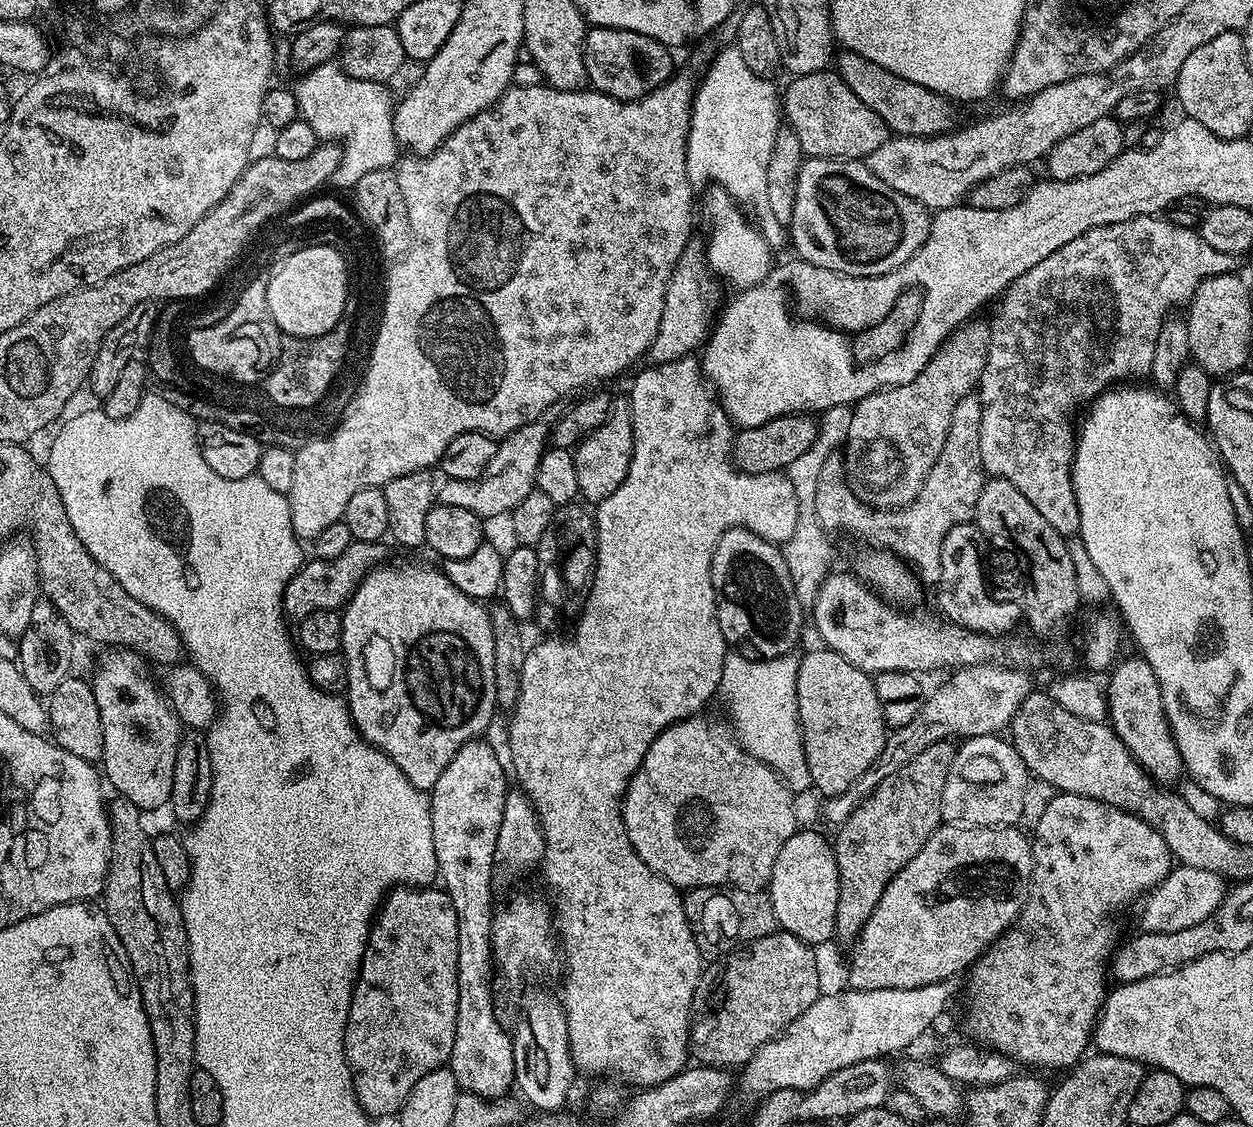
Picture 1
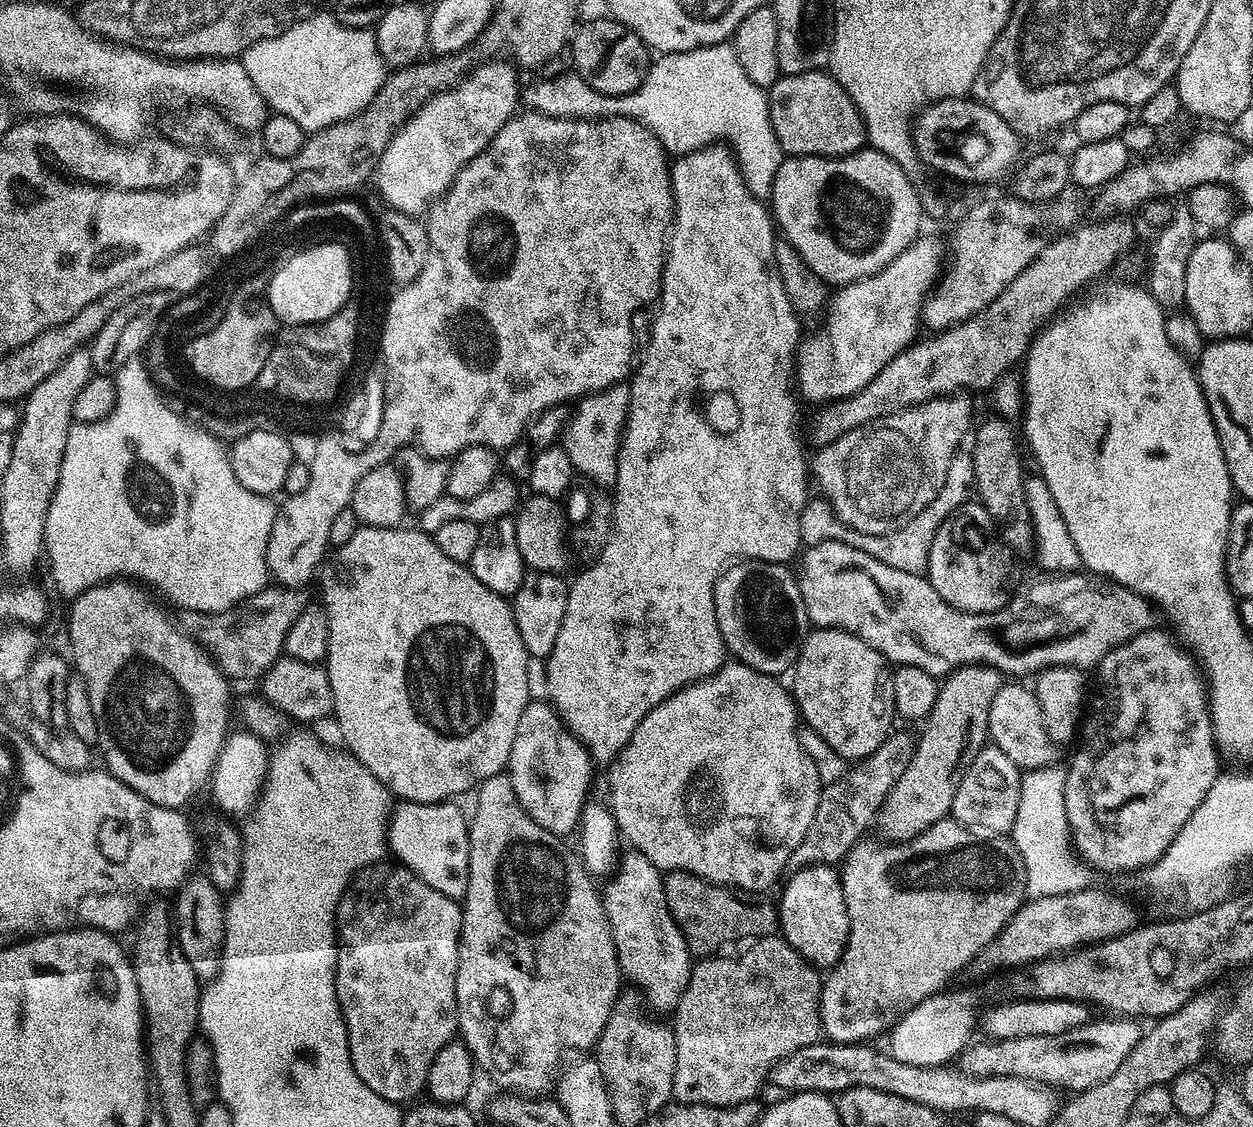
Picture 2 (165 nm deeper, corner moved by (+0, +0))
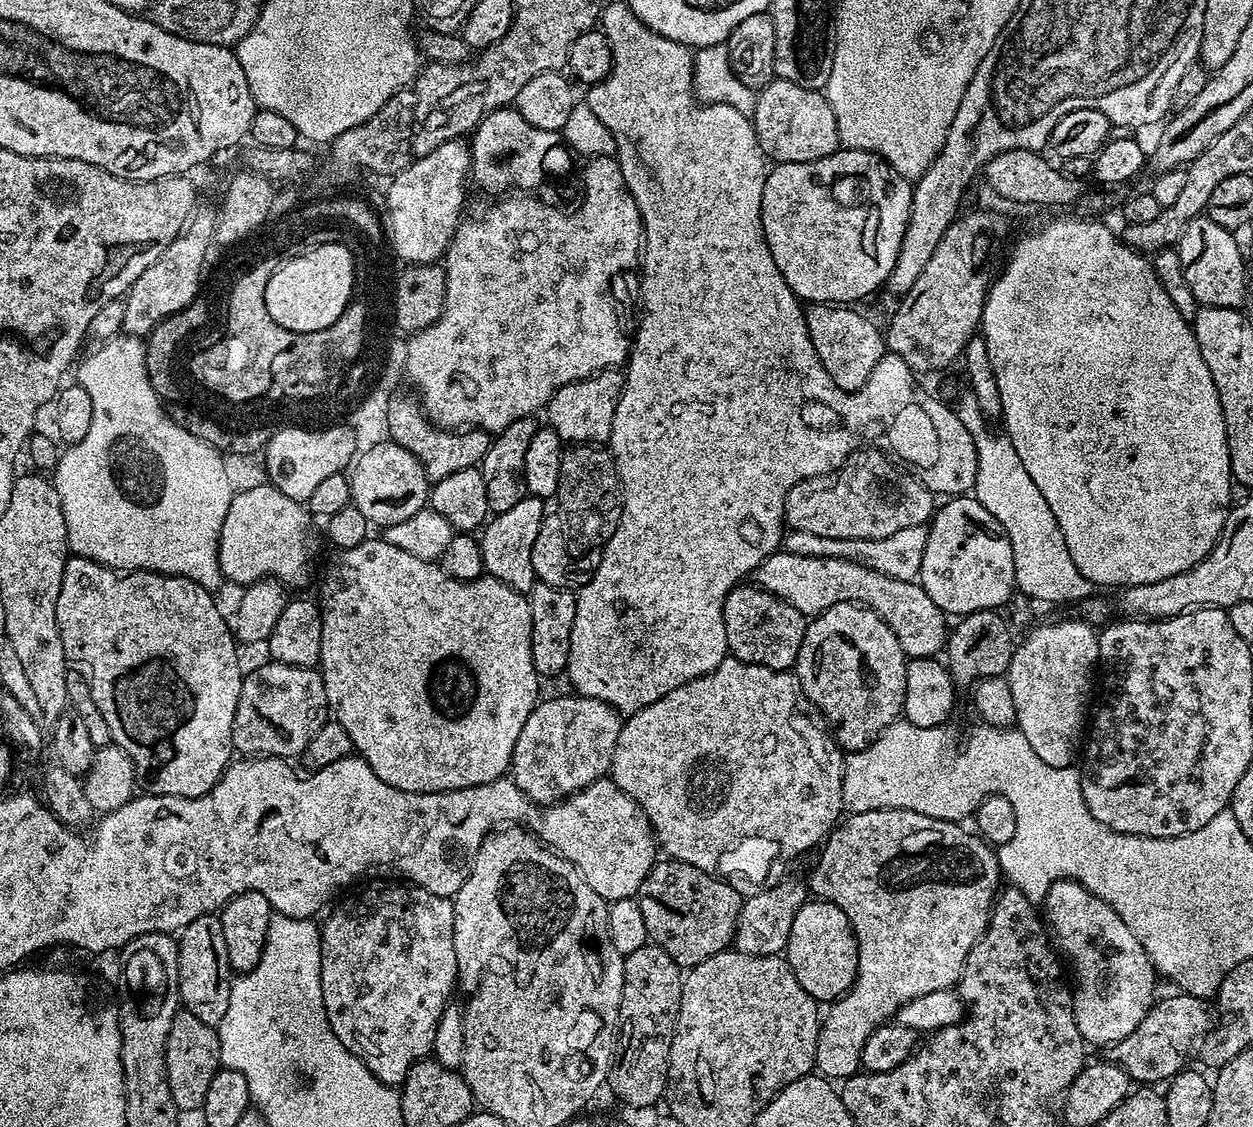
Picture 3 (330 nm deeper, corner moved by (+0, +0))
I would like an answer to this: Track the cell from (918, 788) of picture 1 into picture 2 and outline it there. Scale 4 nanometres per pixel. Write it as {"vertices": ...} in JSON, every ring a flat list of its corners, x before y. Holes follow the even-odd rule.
{"vertices":[[966,664,943,677,940,693,932,707,933,713,923,725,924,733,920,740,918,736,912,758,879,810,879,835,885,841,915,840,918,834,924,833,951,813,962,761,980,751,980,736,988,730,990,702,994,702,994,694,998,694,1005,682,1000,669,993,668,991,664],[968,731,972,731,969,736],[976,732,980,732,980,736],[967,736,968,741,964,744]]}

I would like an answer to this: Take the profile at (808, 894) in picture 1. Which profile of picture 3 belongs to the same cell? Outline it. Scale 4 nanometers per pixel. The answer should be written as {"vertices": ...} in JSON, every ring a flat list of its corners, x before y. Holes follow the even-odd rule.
{"vertices":[[819,898,809,899,794,914,794,926,790,926,790,938,786,959,794,970,794,978,802,982,802,990,818,1002,839,999,856,980,858,970,858,946,850,922,836,904]]}

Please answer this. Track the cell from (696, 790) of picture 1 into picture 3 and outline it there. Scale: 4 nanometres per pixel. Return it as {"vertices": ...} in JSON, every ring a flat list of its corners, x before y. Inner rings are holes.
{"vertices":[[726,658,712,672,670,690,670,694,658,698,658,702,650,702,650,706,631,713,620,726,618,742,612,755,610,779,618,786,618,790,622,790,642,809,648,825,652,827,659,851,667,859,681,860,706,874,721,877,729,882,740,882,740,879,744,879,748,884,764,886,769,883,768,875,779,860,792,860,799,852,808,852,812,847,815,849,832,829,837,827,841,819,840,812,842,813,844,808,842,782,846,756,840,745,831,735,826,734,823,727,796,728,792,715,796,712,798,685,791,671,776,672,744,658,732,659]]}

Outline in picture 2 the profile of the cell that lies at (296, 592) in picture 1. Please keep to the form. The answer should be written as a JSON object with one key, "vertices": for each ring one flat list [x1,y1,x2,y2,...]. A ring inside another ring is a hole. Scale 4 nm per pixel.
{"vertices":[[270,584,263,590,252,593,240,604,221,609,219,612,196,612,189,609,183,611,178,620,183,630,197,643,203,645,205,651,216,661,222,672,227,674,230,669,236,668,238,669,235,677,237,681,252,680,255,676,257,679,263,677,273,663,281,657,286,634,289,633,295,619,310,602,309,596,307,597,304,591,306,590,302,588,285,588]]}

